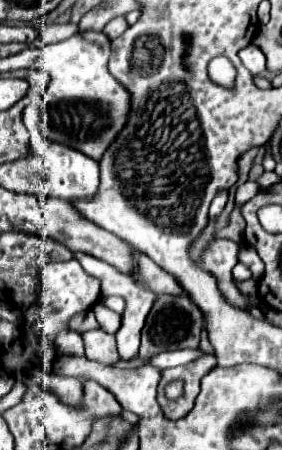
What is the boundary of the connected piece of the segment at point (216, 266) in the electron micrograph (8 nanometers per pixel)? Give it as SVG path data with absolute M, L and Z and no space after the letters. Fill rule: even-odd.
M217 238L209 244L205 256L199 260L199 264L209 270L211 274L215 274L215 278L219 280L219 288L223 290L223 294L227 296L229 302L233 302L239 308L247 308L247 302L255 302L259 304L257 296L243 296L235 282L233 282L233 266L239 262L239 244L231 242L227 238Z

